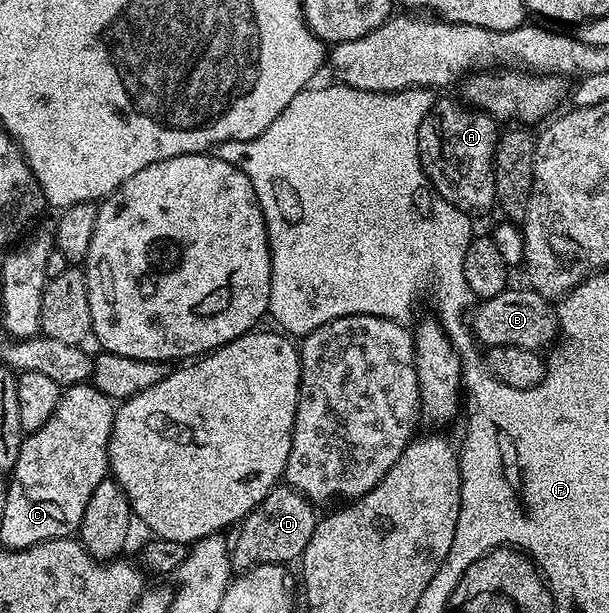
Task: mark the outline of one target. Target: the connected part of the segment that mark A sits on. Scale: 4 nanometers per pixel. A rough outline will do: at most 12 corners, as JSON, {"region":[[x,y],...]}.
{"region":[[439,100],[418,154],[435,194],[477,215],[496,205],[500,125]]}

